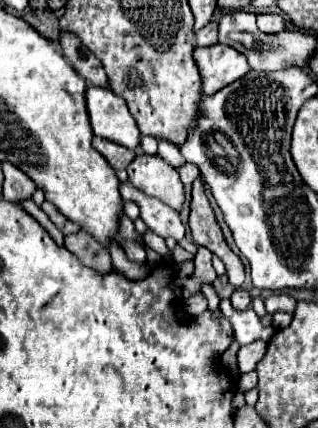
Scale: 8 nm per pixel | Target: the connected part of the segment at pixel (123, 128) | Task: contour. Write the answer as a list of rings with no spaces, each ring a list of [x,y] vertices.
[[[87,87],[87,111],[93,133],[107,141],[115,141],[123,147],[137,149],[141,143],[139,127],[129,113],[125,99],[115,95],[111,89]]]

